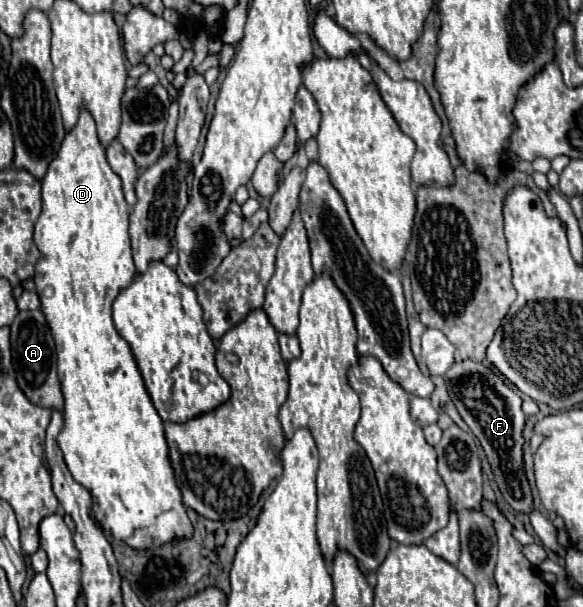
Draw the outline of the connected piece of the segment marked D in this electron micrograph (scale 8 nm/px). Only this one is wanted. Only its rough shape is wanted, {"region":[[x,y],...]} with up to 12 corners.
{"region":[[81,108],[33,280],[57,442],[99,526],[189,536],[163,420],[111,318],[131,208]]}

